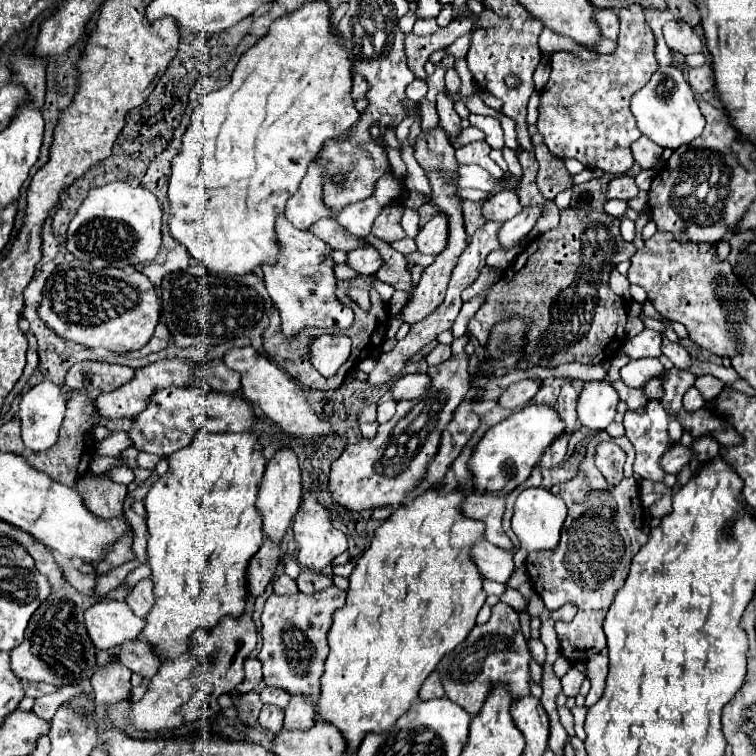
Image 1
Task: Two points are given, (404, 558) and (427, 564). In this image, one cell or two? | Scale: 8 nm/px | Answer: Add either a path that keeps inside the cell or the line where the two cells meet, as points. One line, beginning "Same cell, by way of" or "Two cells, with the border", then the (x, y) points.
Same cell, by way of (415, 560)

